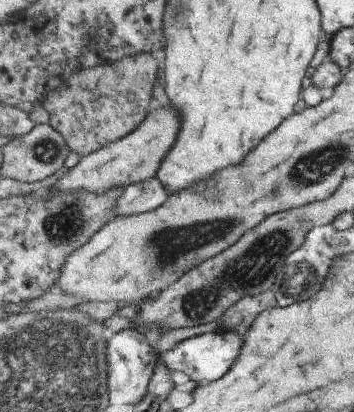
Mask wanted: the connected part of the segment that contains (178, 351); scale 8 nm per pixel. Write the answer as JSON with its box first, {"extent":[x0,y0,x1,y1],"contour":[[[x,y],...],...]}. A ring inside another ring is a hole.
{"extent":[161,331,243,385],"contour":[[[220,331],[202,334],[179,343],[174,348],[161,354],[161,358],[169,370],[182,371],[189,379],[197,381],[199,385],[209,385],[211,381],[221,379],[239,359],[243,349],[243,337],[238,331]]]}

